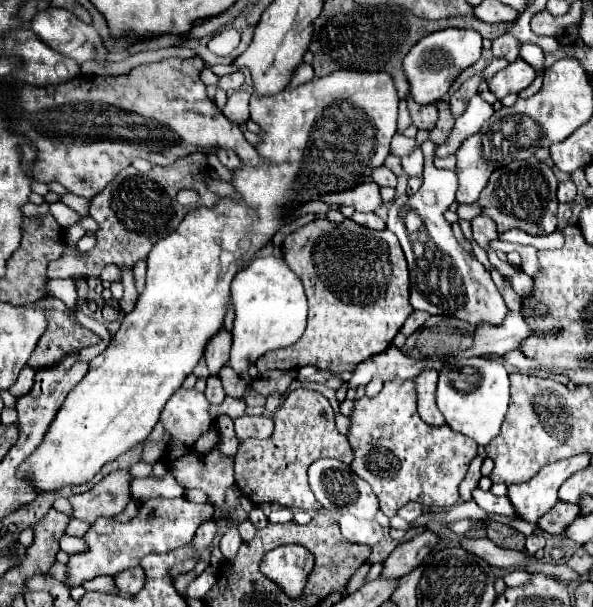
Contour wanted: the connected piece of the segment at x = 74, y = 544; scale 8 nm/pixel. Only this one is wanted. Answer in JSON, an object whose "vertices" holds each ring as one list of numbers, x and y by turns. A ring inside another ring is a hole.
{"vertices":[[62,536,59,541,60,549,67,554,81,554,83,550,87,550,87,544,83,542,83,538,75,538,75,536]]}

